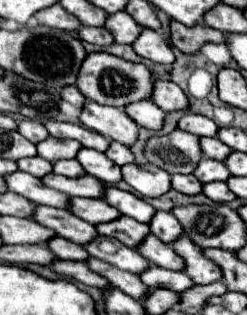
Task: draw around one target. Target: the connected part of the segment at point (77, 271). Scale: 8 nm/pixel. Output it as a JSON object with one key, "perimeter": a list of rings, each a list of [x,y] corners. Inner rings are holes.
{"perimeter":[[[56,259],[56,261],[52,261],[48,267],[50,267],[54,273],[62,275],[62,277],[70,277],[70,279],[80,281],[80,283],[90,285],[90,287],[106,289],[106,287],[110,285],[104,277],[96,275],[94,271],[90,271],[88,265],[82,263],[82,261],[62,261],[62,259]]]}

